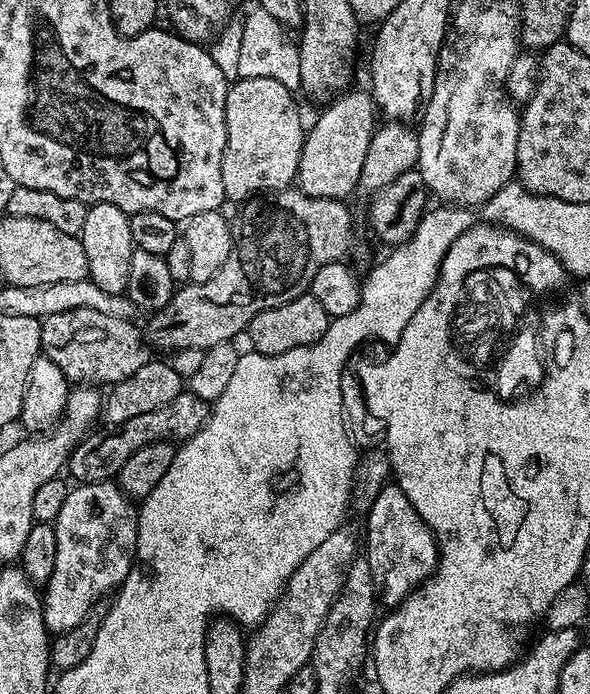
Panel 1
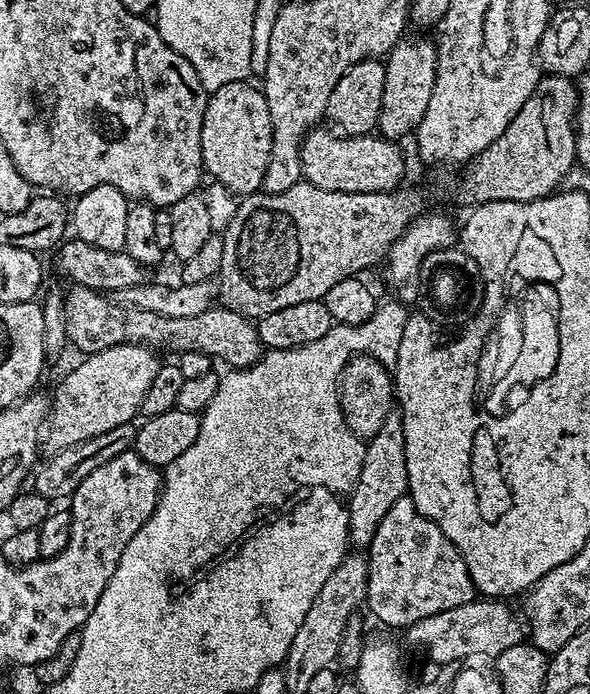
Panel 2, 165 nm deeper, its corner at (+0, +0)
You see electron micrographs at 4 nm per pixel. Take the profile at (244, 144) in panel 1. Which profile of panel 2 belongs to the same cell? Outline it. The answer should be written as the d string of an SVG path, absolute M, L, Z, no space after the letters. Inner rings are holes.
M239 80L230 82L230 86L222 86L209 95L206 114L202 118L202 162L209 177L213 176L222 187L237 192L237 197L240 198L261 191L270 162L271 145L270 106L266 106L264 93L257 85L255 88L252 82Z

